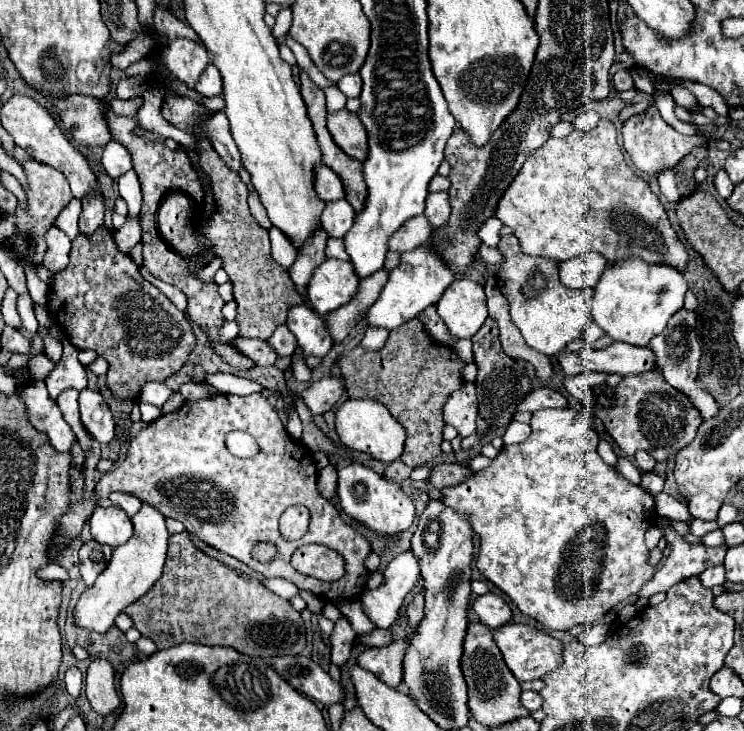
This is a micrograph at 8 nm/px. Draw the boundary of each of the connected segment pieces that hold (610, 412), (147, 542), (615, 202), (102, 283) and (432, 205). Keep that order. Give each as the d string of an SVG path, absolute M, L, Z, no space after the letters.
M654 370L634 376L586 372L564 378L564 388L584 406L594 410L594 414L604 422L608 434L628 456L646 450L656 458L656 462L664 462L688 446L702 424L700 412L688 402L688 398L668 386Z
M142 504L140 512L132 518L132 524L134 536L126 544L114 548L108 568L96 578L90 588L86 588L86 592L76 602L74 624L78 628L86 628L92 632L108 632L114 626L114 618L124 612L134 600L138 600L144 592L148 592L152 584L160 578L168 548L168 530L164 524L164 516L156 508Z
M600 120L600 124L590 132L574 130L566 138L550 138L524 162L514 182L502 194L502 200L498 200L494 216L514 230L522 252L530 256L564 262L588 250L596 250L606 256L608 262L622 262L638 256L648 260L648 264L670 264L672 268L678 268L678 272L684 272L688 264L684 244L672 230L666 210L662 208L658 196L626 162L616 144L616 128L610 120Z
M104 226L92 236L76 236L70 264L56 274L47 306L72 346L95 350L108 362L107 386L120 400L138 400L146 382L164 382L176 374L196 344L184 312L142 278L134 260L118 252L112 232Z
M438 192L438 194L428 194L426 198L426 210L424 216L428 218L432 230L440 230L448 224L450 216L450 202L448 202L448 192Z

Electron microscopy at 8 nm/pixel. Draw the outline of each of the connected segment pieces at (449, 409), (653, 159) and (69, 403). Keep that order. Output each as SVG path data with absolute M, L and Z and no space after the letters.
M464 382L458 392L452 392L448 402L444 404L444 422L454 426L458 434L470 436L476 432L476 386L472 382Z
M652 106L652 116L650 118L644 118L642 114L638 116L632 116L628 118L624 124L622 124L622 136L624 136L624 150L626 154L632 158L634 166L650 176L658 176L662 170L666 168L676 168L680 164L680 160L692 152L692 148L696 148L704 136L698 134L698 136L682 136L678 134L672 126L668 126L658 110Z
M69 388L64 390L59 396L58 400L56 400L56 404L58 404L58 408L62 410L62 416L64 416L64 420L68 422L68 426L74 430L74 434L78 436L78 440L80 440L80 444L82 444L82 448L84 448L84 452L86 452L86 456L88 456L88 452L90 452L90 448L92 448L92 438L86 438L86 430L82 428L82 422L80 422L80 414L78 414L78 390L74 388Z

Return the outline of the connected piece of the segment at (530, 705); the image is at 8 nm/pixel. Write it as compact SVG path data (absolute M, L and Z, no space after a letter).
M528 690L528 692L522 692L522 704L524 704L530 712L534 712L534 710L538 710L538 708L542 706L542 698L540 698L538 692Z

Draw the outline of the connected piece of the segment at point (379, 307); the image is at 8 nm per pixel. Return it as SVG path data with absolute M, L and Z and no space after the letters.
M429 242L412 251L403 252L400 256L400 264L390 272L388 282L384 284L378 300L368 310L368 324L384 326L388 330L398 328L400 324L418 316L418 312L422 312L430 304L436 304L440 300L442 292L454 280L456 280L456 274L432 250Z

